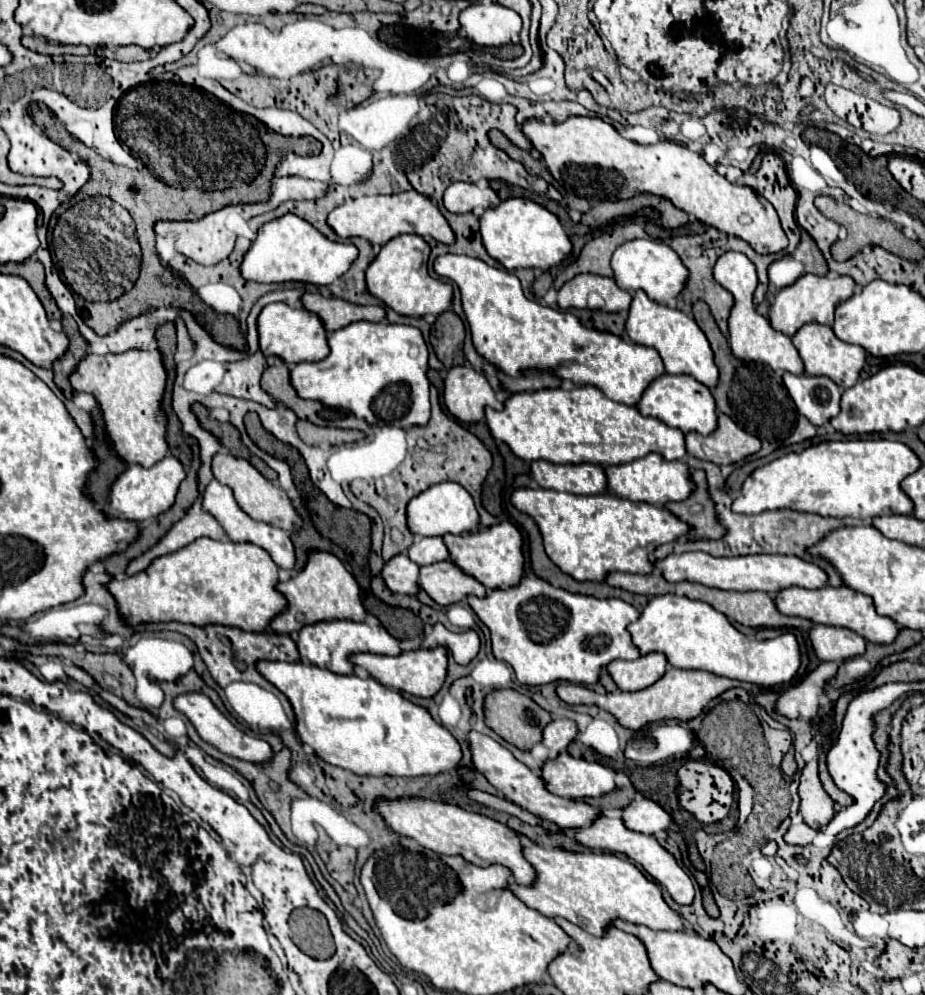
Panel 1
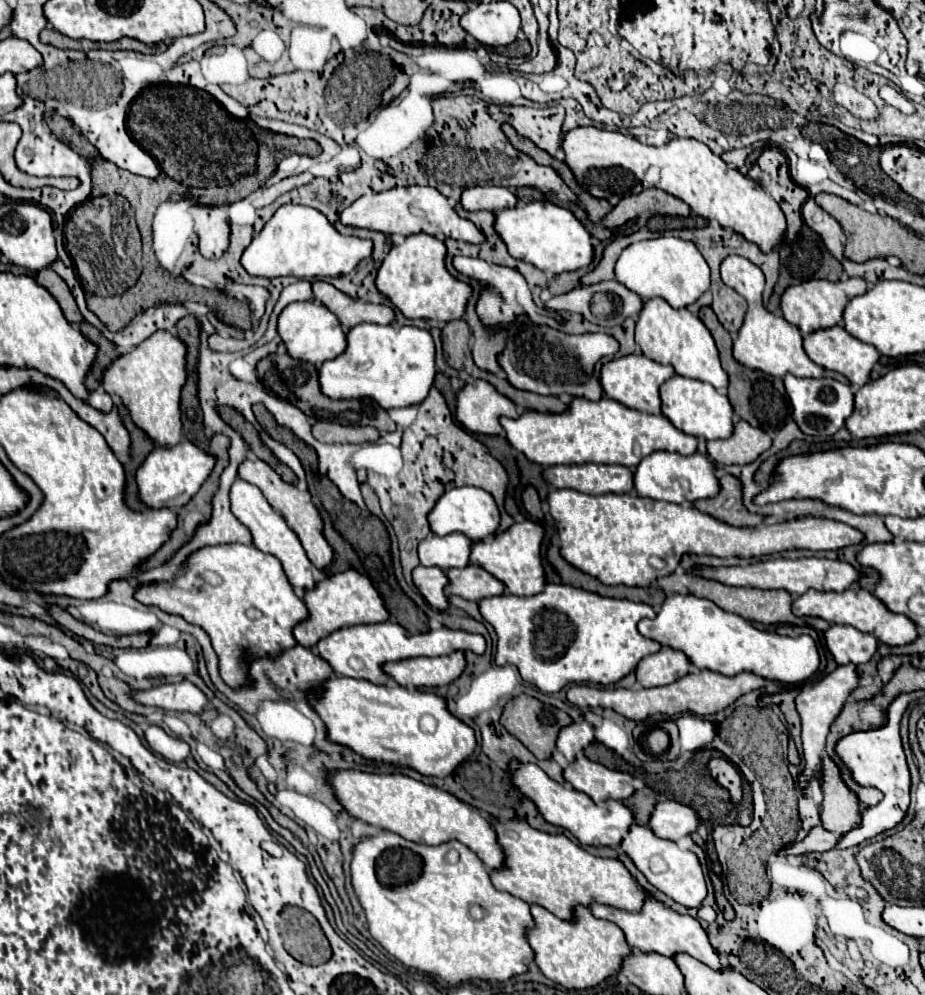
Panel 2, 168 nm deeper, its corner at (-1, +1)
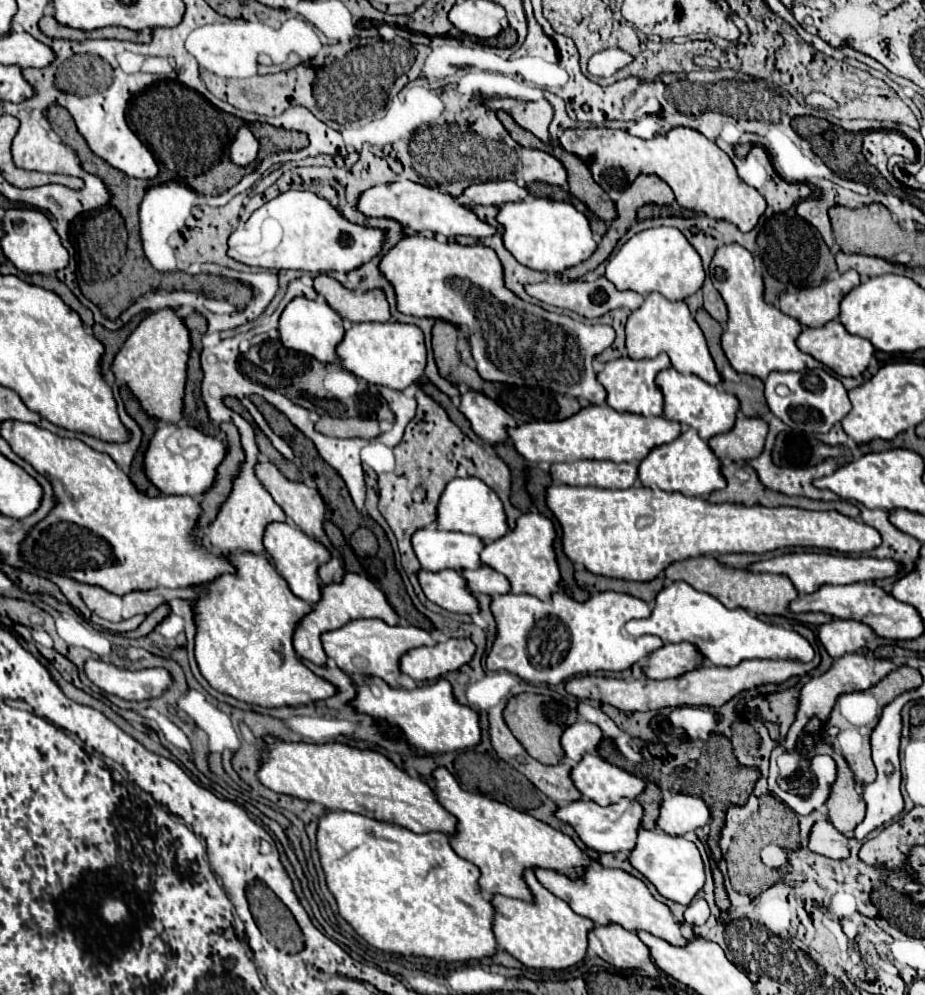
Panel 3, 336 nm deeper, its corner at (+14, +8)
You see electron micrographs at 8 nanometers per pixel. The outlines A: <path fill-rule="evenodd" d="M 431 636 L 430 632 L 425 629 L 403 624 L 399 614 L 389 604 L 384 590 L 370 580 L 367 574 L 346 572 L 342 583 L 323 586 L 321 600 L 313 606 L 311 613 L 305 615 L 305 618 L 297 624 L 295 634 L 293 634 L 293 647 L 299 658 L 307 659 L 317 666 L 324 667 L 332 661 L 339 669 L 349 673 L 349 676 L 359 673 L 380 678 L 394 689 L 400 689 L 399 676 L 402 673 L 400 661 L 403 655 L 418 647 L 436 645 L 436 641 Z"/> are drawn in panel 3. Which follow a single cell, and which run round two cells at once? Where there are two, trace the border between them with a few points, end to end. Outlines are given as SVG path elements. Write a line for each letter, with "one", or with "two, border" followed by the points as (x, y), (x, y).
A: two, border (403, 624), (392, 625), (378, 618), (349, 620), (320, 637), (322, 649), (329, 660)

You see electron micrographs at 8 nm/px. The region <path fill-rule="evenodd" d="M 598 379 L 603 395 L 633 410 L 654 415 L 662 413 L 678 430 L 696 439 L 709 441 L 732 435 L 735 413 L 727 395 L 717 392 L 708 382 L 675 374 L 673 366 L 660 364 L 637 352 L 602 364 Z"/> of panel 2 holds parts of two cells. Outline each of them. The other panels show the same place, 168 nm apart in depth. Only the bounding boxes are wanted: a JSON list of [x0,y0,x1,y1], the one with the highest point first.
[[598,352,675,415],[659,374,733,441]]

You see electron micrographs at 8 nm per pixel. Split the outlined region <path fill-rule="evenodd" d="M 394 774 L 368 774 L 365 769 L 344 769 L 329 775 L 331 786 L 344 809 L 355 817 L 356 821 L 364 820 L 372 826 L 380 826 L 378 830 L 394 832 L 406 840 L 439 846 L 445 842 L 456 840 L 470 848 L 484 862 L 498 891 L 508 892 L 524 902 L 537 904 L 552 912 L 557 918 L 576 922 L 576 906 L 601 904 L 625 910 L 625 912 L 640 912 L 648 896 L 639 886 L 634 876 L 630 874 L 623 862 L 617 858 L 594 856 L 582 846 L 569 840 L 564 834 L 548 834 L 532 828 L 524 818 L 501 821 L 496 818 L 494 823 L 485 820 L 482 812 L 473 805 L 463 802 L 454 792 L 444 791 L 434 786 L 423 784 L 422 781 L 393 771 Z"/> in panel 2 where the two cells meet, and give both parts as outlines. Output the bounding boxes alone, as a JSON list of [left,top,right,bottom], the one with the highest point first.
[[329,769,507,871],[490,818,648,923]]

